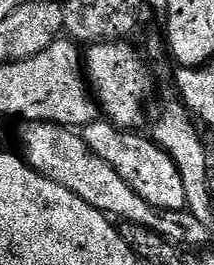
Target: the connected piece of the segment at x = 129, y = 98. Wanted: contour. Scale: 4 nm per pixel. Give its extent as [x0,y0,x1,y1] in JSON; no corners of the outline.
[85,41,155,131]

